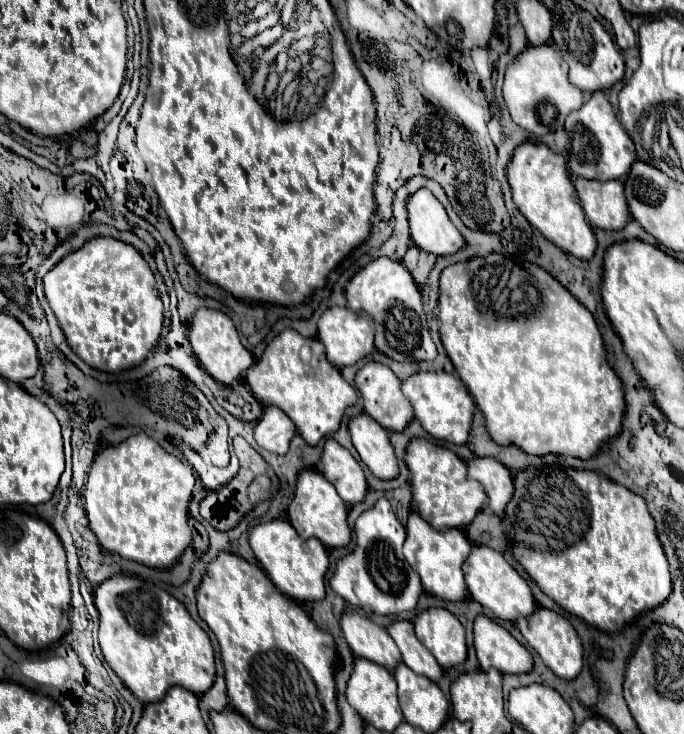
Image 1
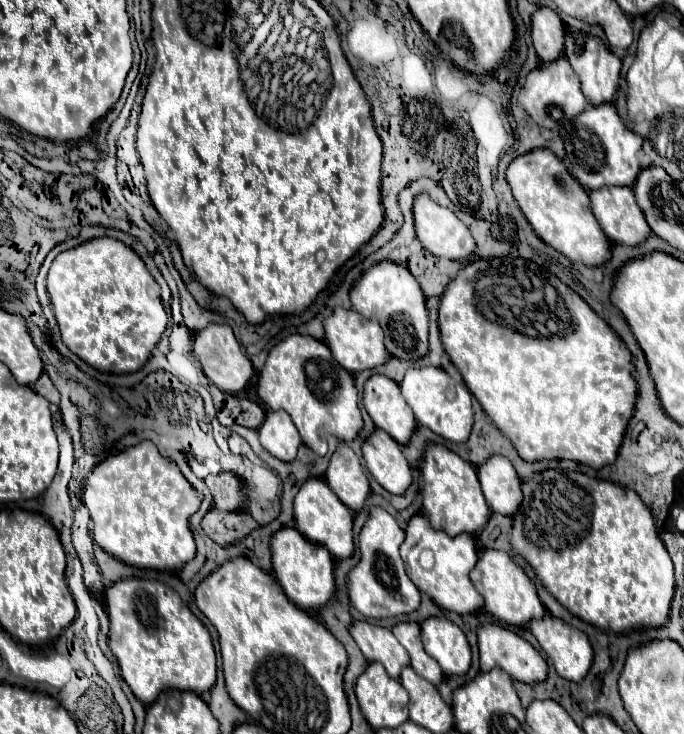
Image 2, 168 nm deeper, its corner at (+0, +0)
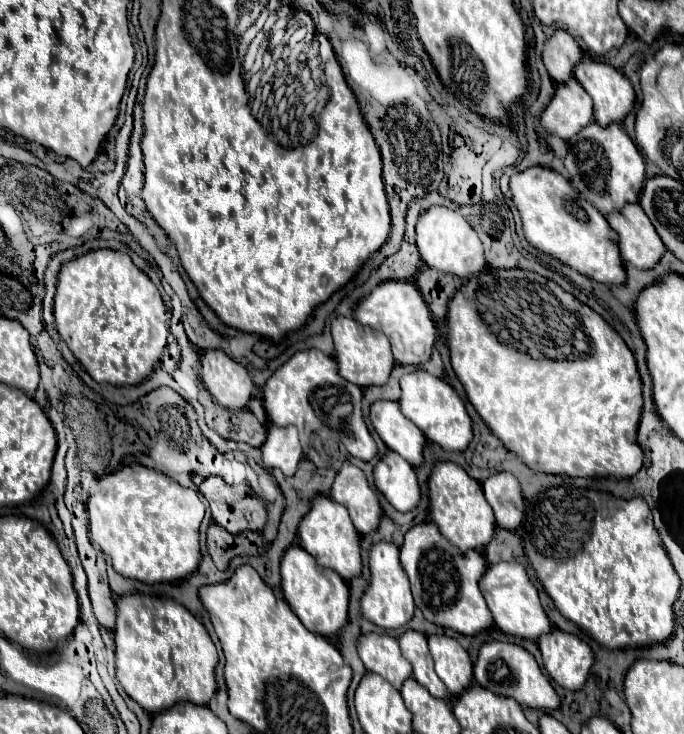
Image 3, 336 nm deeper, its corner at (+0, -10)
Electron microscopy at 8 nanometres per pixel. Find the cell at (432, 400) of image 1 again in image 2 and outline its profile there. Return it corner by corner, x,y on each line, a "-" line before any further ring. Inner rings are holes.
432,366
410,368
400,384
400,390
402,390
404,400
414,410
414,416
420,426
430,428
438,436
452,440
452,442
466,442
468,440
470,430
472,430
472,420
474,420
472,402
470,402
472,398
464,386
454,384
454,380
448,372
444,372
442,368
432,368

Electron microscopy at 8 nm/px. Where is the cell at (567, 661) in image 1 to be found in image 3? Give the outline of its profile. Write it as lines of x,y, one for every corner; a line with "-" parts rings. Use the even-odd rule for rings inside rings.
554,628
538,640
544,668
562,688
580,690
588,678
594,654
578,636

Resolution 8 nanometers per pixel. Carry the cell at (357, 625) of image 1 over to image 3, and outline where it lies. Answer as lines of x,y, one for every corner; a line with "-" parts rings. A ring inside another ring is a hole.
362,634
358,640
358,656
368,672
380,674
396,690
412,676
412,666
402,658
398,640
386,634

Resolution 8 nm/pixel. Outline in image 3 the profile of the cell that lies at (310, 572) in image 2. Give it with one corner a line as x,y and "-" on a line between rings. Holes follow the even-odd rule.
290,546
282,558
280,564
282,572
282,590
284,598
290,604
290,608
298,614
300,622
312,630
314,634
320,634
324,638
336,638
340,630
348,622
348,586
346,582
328,568
320,568
314,558
310,558
308,552
304,552
300,546

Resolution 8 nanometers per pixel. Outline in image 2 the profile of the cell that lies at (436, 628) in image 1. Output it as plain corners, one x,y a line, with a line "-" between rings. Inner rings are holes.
426,618
422,624
424,650
440,664
446,676
466,674
470,668
470,646
464,632
448,618

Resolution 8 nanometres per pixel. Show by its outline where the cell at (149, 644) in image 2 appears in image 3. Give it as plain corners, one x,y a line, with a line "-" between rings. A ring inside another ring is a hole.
128,594
116,602
118,618
114,628
116,640
116,678
126,694
148,712
162,712
176,702
208,704
216,692
214,668
218,664
216,646
206,628
176,600
146,594

